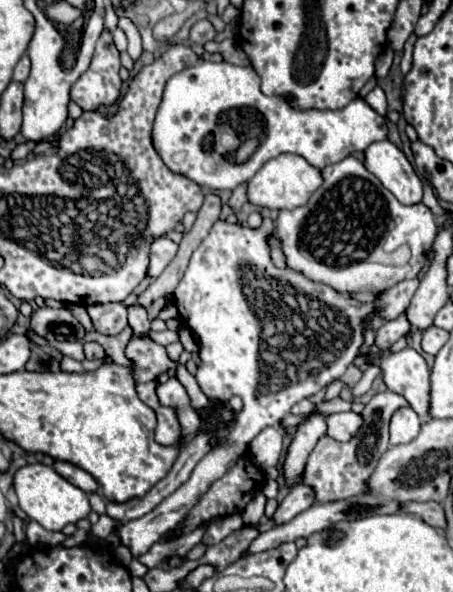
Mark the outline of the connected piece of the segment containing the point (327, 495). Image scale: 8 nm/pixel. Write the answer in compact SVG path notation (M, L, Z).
M384 391L372 397L370 403L364 407L364 427L346 443L334 441L332 437L324 435L314 451L308 457L306 471L302 483L306 487L312 487L316 493L318 503L330 503L330 501L342 501L360 493L370 491L370 477L376 471L376 465L380 457L388 451L390 435L388 435L388 421L392 413L400 407L406 407L408 401L402 395L396 395L394 391Z

